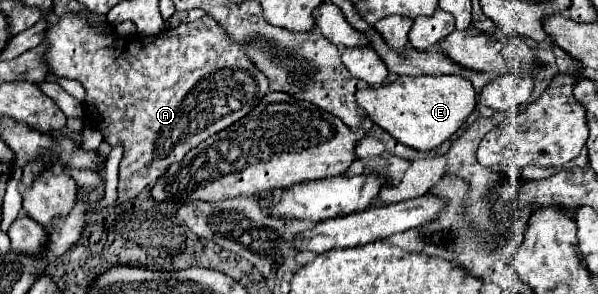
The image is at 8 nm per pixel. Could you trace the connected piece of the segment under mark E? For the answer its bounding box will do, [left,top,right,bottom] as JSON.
[356,76,476,150]

